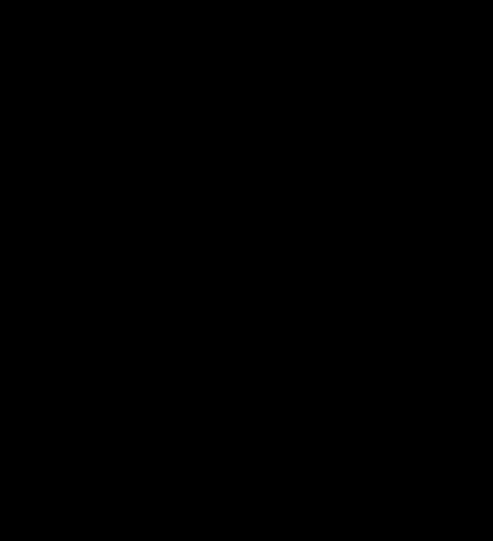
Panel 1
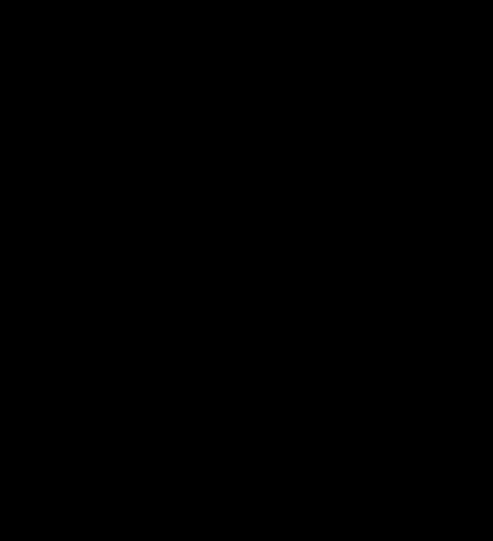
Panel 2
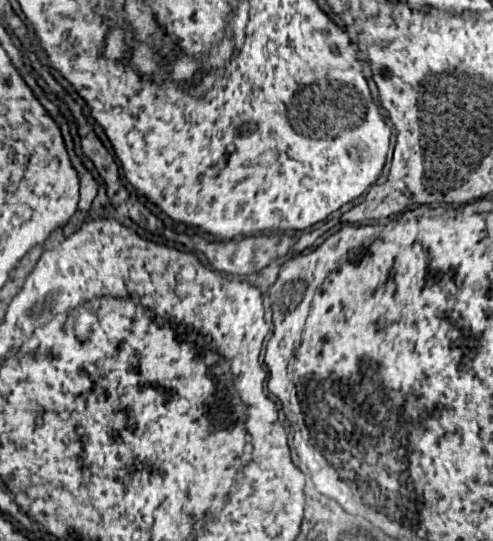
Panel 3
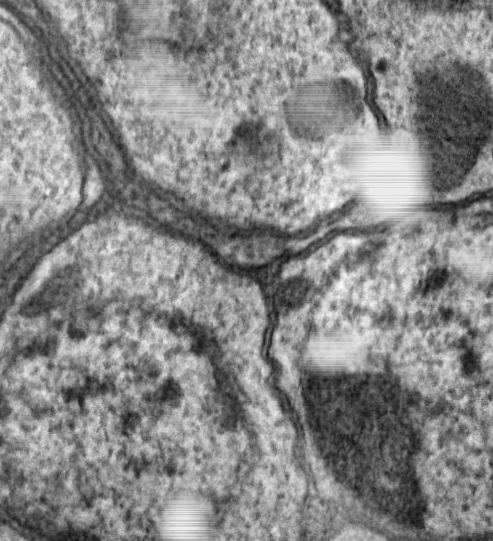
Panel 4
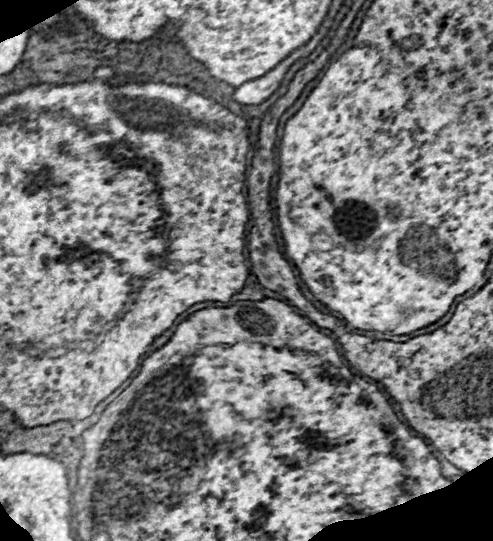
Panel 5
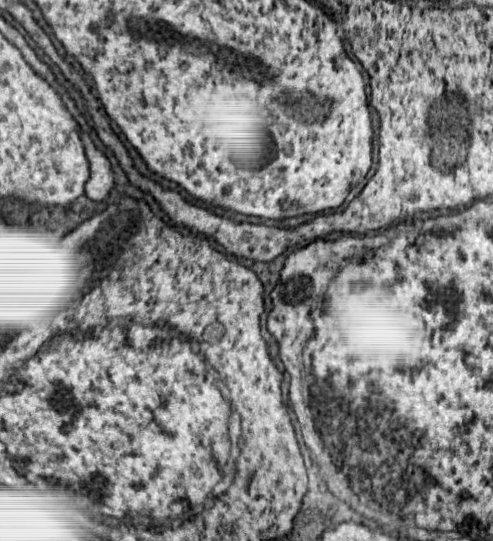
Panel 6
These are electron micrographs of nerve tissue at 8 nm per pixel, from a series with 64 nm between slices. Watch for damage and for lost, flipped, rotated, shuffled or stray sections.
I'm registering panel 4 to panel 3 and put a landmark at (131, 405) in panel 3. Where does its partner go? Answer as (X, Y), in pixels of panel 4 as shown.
(130, 401)

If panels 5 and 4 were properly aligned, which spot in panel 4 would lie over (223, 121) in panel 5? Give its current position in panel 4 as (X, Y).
(107, 222)

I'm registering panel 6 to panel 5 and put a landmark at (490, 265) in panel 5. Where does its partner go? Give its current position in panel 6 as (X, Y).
(357, 61)

